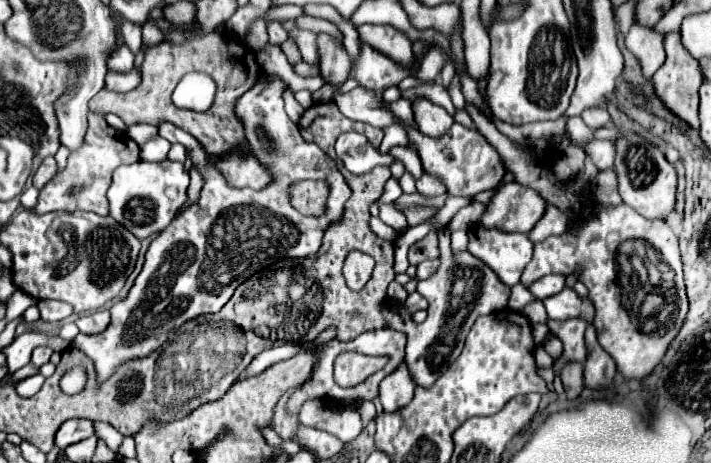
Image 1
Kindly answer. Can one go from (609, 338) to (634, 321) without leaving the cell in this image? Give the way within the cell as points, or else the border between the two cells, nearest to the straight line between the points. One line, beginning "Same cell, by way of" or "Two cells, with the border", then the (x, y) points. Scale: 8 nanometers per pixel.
Same cell, by way of (622, 334)

